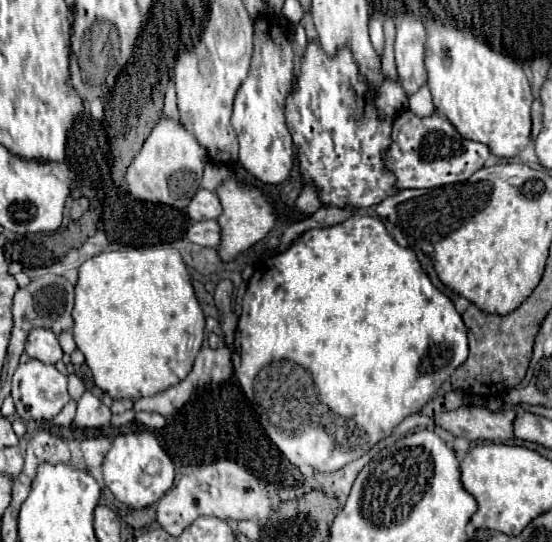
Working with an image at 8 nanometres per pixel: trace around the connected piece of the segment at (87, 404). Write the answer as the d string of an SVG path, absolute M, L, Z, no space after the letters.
M85 391L83 397L77 401L77 415L73 423L77 427L105 427L109 425L111 411L101 403L99 397L95 397L91 391Z

